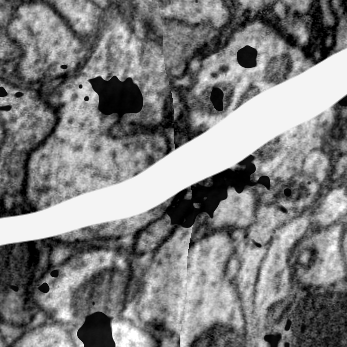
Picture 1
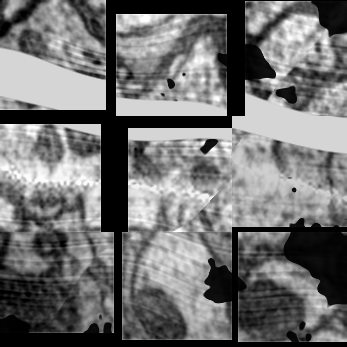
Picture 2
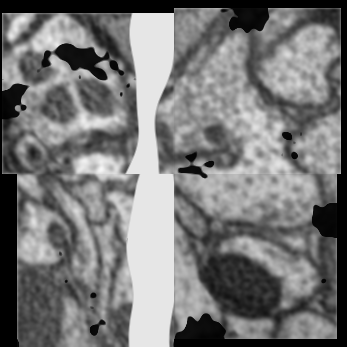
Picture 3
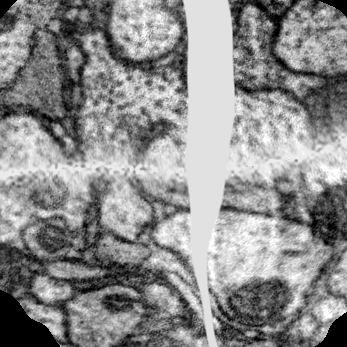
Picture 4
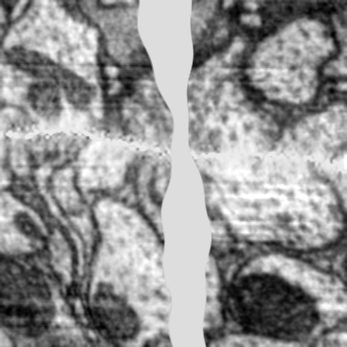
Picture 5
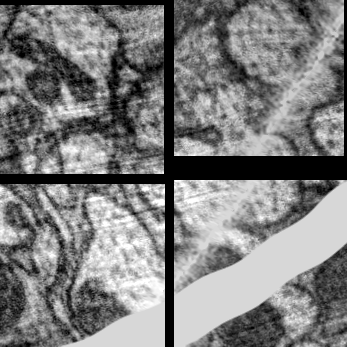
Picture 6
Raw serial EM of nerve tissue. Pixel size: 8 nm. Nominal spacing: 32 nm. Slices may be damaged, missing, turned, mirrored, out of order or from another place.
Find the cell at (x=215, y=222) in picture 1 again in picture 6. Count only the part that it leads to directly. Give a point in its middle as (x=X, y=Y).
(x=86, y=155)

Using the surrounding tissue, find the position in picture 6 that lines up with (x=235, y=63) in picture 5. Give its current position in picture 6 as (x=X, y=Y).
(x=213, y=33)

